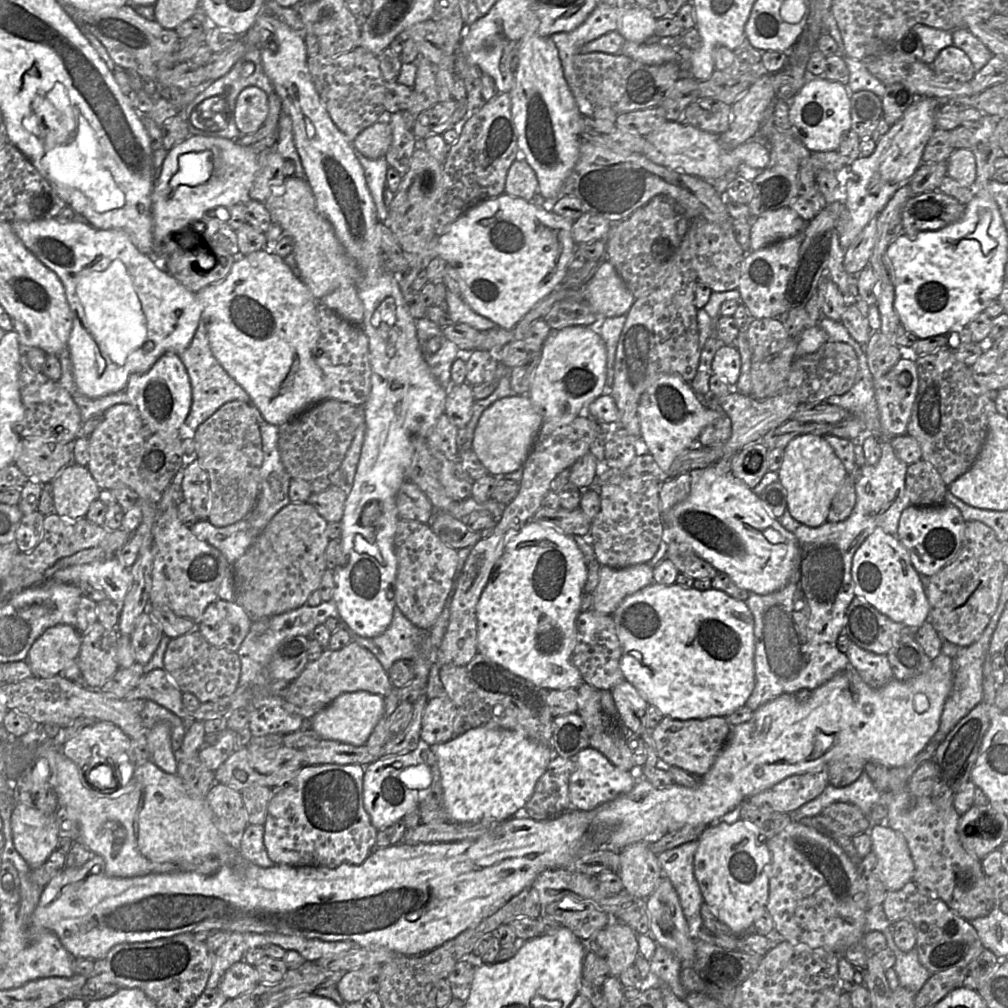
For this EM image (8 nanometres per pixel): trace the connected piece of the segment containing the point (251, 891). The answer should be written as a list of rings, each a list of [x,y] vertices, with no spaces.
[[[940,653],[937,657],[932,659],[932,662],[933,665],[931,669],[926,673],[906,681],[899,681],[893,678],[886,685],[878,689],[867,685],[856,670],[852,667],[847,667],[845,670],[837,673],[829,681],[813,690],[810,697],[805,701],[796,701],[794,694],[784,693],[779,695],[757,708],[748,721],[731,727],[730,735],[712,767],[702,776],[700,784],[693,788],[680,786],[674,783],[669,788],[658,789],[645,778],[639,777],[631,791],[592,811],[578,810],[571,807],[561,814],[543,821],[534,820],[524,813],[521,813],[495,824],[488,833],[477,839],[416,845],[398,843],[386,848],[375,848],[361,864],[343,863],[335,867],[288,866],[285,864],[277,864],[273,867],[262,868],[247,862],[238,854],[235,862],[220,867],[212,875],[178,871],[118,878],[107,876],[105,874],[104,859],[99,855],[92,855],[81,867],[64,867],[63,870],[44,887],[39,903],[32,915],[32,924],[36,928],[43,928],[56,934],[62,945],[74,958],[92,959],[94,961],[105,957],[109,950],[117,944],[148,942],[160,938],[169,938],[182,933],[217,930],[230,933],[278,933],[300,936],[308,939],[319,939],[327,942],[352,941],[357,947],[383,947],[403,956],[421,955],[442,946],[463,931],[478,925],[483,919],[489,917],[505,905],[512,897],[516,896],[524,889],[531,887],[538,875],[545,870],[569,866],[579,858],[585,850],[590,848],[605,848],[608,850],[620,851],[635,842],[650,842],[652,834],[655,832],[667,834],[680,830],[685,826],[708,826],[717,821],[722,821],[722,817],[739,807],[749,797],[770,789],[789,776],[803,774],[819,767],[827,766],[830,760],[843,758],[859,759],[865,763],[879,763],[888,769],[906,765],[924,749],[938,731],[945,702],[953,687],[953,658]]]

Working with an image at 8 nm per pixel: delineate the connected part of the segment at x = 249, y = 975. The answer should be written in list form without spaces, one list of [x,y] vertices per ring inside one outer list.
[[[239,961],[229,967],[224,973],[219,990],[224,999],[233,999],[246,994],[259,984],[255,966],[245,961]]]

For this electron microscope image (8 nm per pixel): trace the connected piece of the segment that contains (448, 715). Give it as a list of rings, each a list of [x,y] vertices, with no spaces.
[[[448,696],[428,700],[422,718],[420,739],[431,746],[454,737],[457,707]]]

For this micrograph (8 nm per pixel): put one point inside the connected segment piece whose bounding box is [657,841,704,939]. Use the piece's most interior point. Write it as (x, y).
(677, 864)

